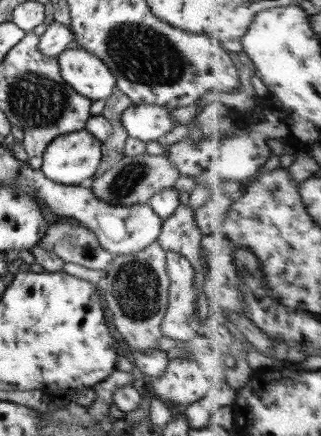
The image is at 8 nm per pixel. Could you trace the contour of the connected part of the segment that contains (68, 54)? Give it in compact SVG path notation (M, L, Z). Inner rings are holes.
M71 46L57 56L61 77L79 95L104 100L116 89L116 77L104 61L84 48Z

